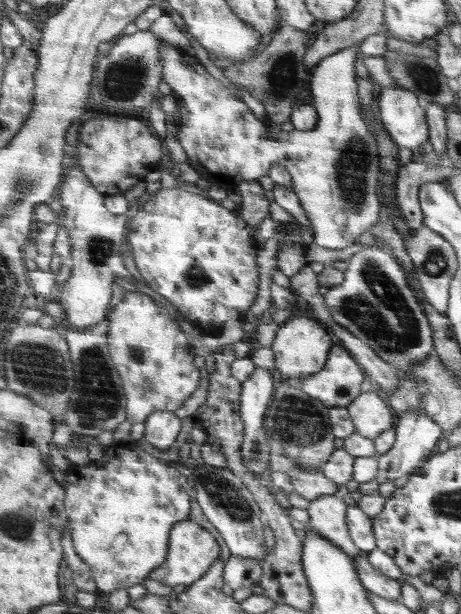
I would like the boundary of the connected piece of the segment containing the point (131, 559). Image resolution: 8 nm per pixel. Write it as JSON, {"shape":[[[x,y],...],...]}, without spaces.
{"shape":[[[137,440],[123,441],[113,446],[104,448],[100,460],[94,460],[87,466],[72,466],[72,480],[66,487],[66,506],[71,516],[70,528],[75,550],[91,568],[98,590],[109,595],[144,583],[158,568],[167,564],[172,531],[178,523],[190,520],[195,490],[193,478],[184,476],[176,465],[172,466],[145,452],[137,445]]]}

